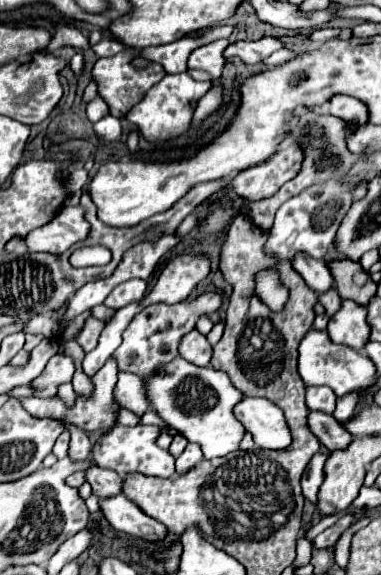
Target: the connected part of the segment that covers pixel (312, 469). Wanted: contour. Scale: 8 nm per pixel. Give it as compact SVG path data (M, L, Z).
M324 453L314 455L314 457L310 459L304 475L302 475L302 493L304 493L304 497L306 497L312 505L316 505L316 495L318 495L318 489L320 489L320 485L322 485L322 481L324 481L324 471L322 471L322 467L324 467L326 457L328 457L328 455L324 455Z

